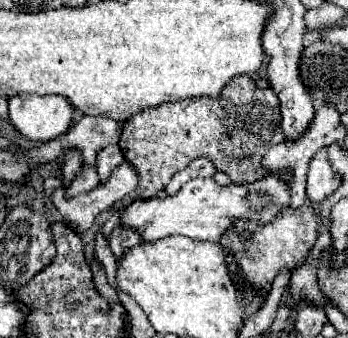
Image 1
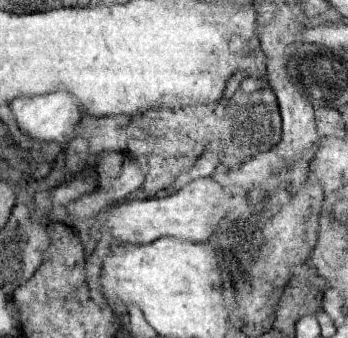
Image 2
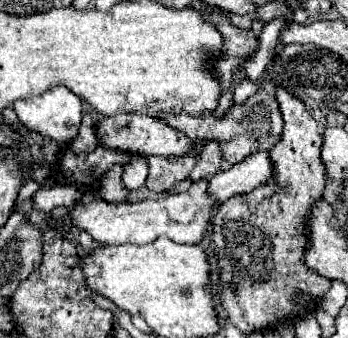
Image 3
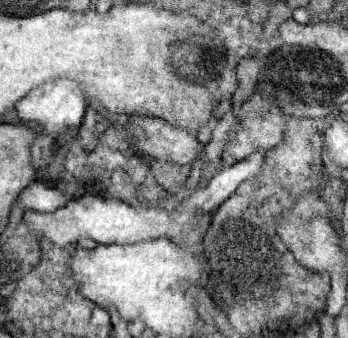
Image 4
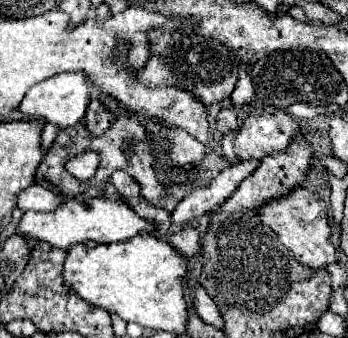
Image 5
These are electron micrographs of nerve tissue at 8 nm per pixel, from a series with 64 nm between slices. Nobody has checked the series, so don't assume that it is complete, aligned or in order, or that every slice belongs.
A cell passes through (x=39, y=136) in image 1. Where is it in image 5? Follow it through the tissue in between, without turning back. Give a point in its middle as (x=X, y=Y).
(x=62, y=100)

